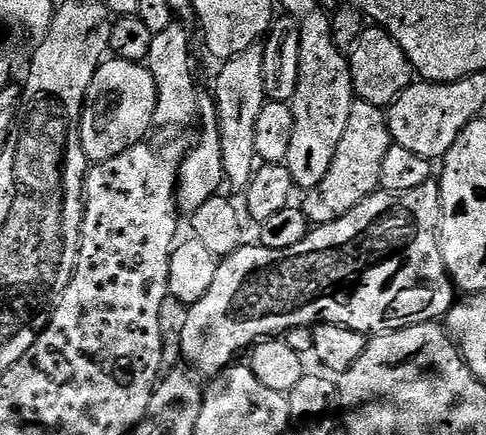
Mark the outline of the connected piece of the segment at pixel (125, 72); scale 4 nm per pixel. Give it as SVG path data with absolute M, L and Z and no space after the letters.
M116 57L106 58L91 81L88 103L81 118L81 140L90 164L131 149L146 138L157 117L157 86L148 66Z

